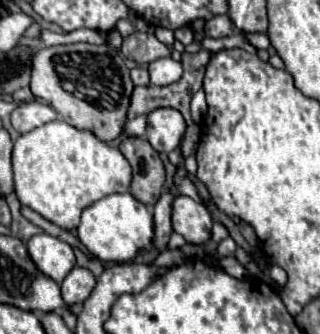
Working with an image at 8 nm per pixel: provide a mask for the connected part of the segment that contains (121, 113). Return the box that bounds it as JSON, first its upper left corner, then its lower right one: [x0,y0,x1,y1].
[32,44,134,140]

